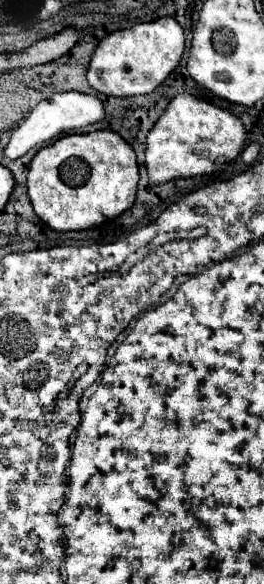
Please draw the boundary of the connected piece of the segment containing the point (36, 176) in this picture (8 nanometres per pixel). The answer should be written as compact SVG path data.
M112 130L70 134L44 146L28 168L28 196L36 216L56 232L90 230L124 214L136 200L138 162L132 146Z

